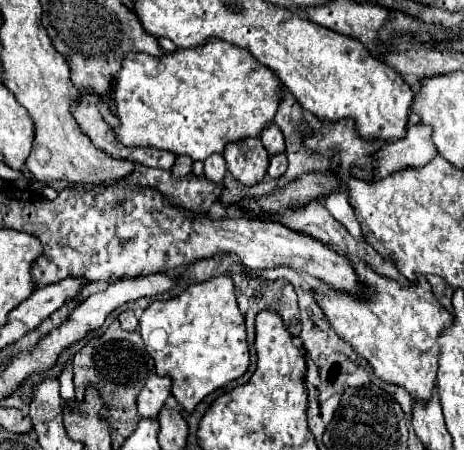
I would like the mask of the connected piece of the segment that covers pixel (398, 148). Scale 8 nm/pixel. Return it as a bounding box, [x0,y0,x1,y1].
[377,125,437,177]

